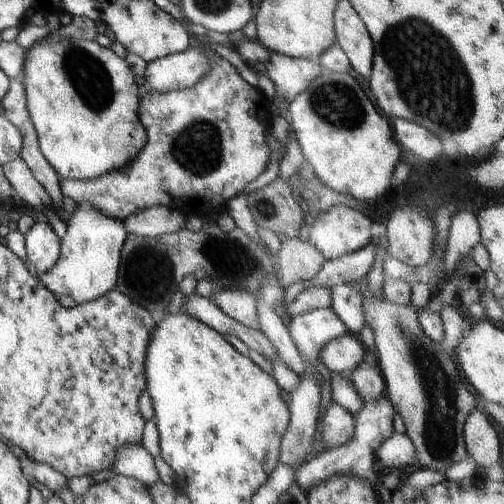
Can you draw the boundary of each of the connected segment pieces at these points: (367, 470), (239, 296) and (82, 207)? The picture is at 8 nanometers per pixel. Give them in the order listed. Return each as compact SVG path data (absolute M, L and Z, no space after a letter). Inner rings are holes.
M386 393L376 399L364 401L362 409L353 416L354 433L352 439L343 446L326 449L319 456L307 459L295 468L295 480L297 484L307 492L316 482L323 482L335 475L352 475L370 482L376 491L381 492L381 482L376 479L372 466L377 461L375 449L378 449L386 440L389 440L396 432L393 419L396 414L391 401Z
M231 289L230 291L215 290L211 302L222 310L223 314L230 316L235 322L248 329L260 331L258 310L255 298L248 292Z
M79 203L73 216L66 222L68 231L61 240L61 256L58 263L45 274L39 274L36 269L28 264L28 260L26 260L26 264L28 268L32 268L32 272L36 274L39 282L46 286L46 289L50 290L56 298L70 296L76 301L77 305L96 301L98 298L108 294L108 292L115 290L117 286L122 257L121 251L127 238L127 233L124 231L121 222L117 219L100 215L89 203Z

